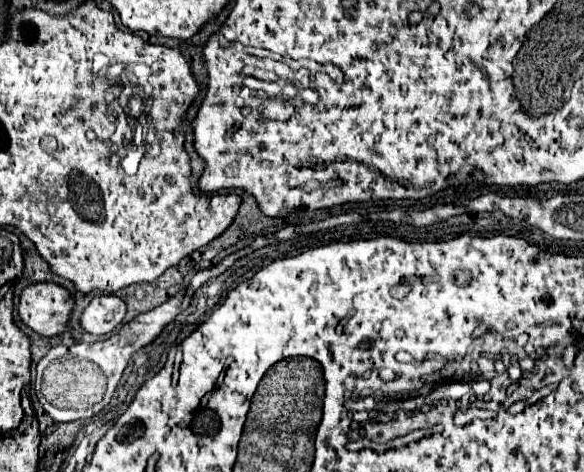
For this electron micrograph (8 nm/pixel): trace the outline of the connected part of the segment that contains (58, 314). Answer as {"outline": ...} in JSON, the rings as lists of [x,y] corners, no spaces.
{"outline":[[[37,282],[21,292],[19,318],[41,336],[57,336],[67,330],[73,306],[75,300],[63,286],[55,282]]]}

